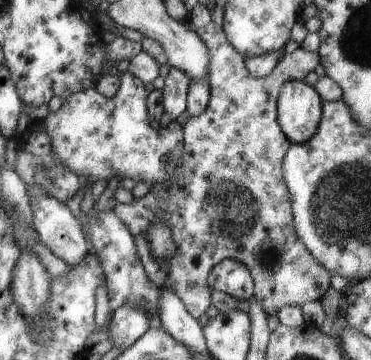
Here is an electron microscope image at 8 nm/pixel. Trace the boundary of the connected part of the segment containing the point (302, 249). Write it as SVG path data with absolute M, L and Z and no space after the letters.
M209 22L205 24L202 28L197 30L198 36L205 42L205 46L209 48L209 80L208 84L210 85L210 98L207 104L207 108L203 110L197 116L193 118L181 118L182 126L182 138L183 141L181 144L181 164L177 166L175 174L157 184L154 189L151 189L149 194L139 198L139 200L133 200L129 204L120 204L117 203L112 209L113 214L117 214L119 218L123 220L123 223L129 228L131 235L141 234L141 236L146 236L145 228L147 218L152 215L152 212L156 213L165 213L167 218L167 226L171 230L171 235L173 236L173 242L175 242L175 248L177 252L167 258L167 260L160 260L161 264L165 266L167 274L165 276L165 283L167 286L171 286L175 293L182 299L183 305L186 307L186 310L194 319L199 319L200 315L203 315L209 305L211 304L210 294L208 284L206 283L207 274L217 265L217 262L223 261L224 259L237 260L240 264L243 264L251 274L252 282L254 284L254 292L252 296L255 296L255 300L259 300L261 308L265 310L265 314L272 315L277 314L280 309L283 309L283 306L294 305L301 307L307 301L320 301L322 295L329 289L329 272L311 256L310 252L306 250L306 247L297 240L295 232L293 232L293 226L291 226L291 202L289 202L289 192L287 192L287 186L283 182L283 170L281 170L281 164L283 163L283 156L289 148L290 140L286 138L286 135L283 134L282 128L278 126L278 112L277 112L277 101L279 88L283 85L283 82L287 80L301 80L313 71L315 66L320 62L318 59L318 54L315 52L308 52L300 46L293 50L291 54L282 54L280 60L275 64L275 68L267 74L265 77L253 78L249 72L246 70L245 56L241 55L233 46L230 44L230 40L226 38L226 34L223 31L221 25L214 22Z

